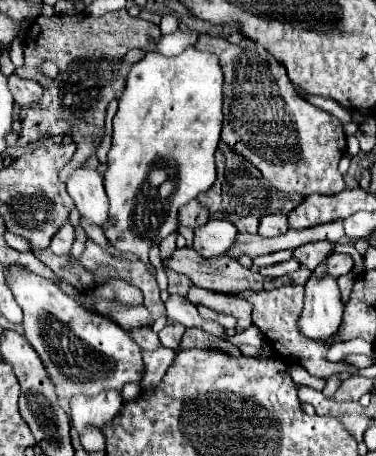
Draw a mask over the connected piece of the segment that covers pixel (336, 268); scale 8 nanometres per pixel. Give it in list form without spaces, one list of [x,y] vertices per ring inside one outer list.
[[[332,253],[332,255],[328,257],[328,273],[330,273],[330,275],[336,275],[336,277],[346,275],[346,273],[352,271],[352,267],[354,267],[354,259],[352,259],[350,255]]]

